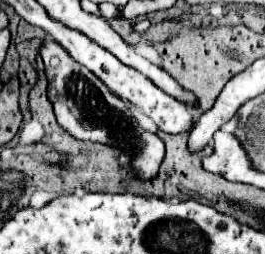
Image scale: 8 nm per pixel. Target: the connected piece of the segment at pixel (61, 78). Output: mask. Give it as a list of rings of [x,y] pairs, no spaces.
[[[45,40],[41,46],[41,56],[45,64],[45,76],[47,76],[47,96],[55,108],[57,122],[75,138],[87,140],[87,142],[103,142],[111,146],[121,146],[129,152],[139,152],[139,158],[135,158],[133,168],[137,170],[139,178],[149,180],[157,174],[159,164],[165,154],[165,146],[159,140],[157,134],[143,130],[137,126],[135,118],[131,116],[125,102],[121,102],[117,96],[109,94],[109,90],[91,74],[85,66],[79,66],[67,50],[63,50],[55,40]]]

